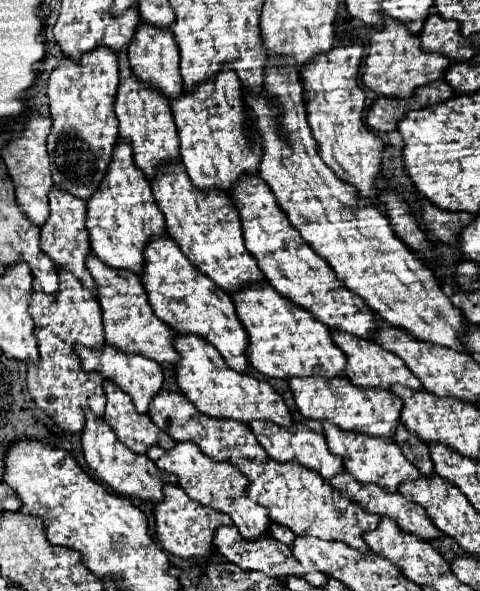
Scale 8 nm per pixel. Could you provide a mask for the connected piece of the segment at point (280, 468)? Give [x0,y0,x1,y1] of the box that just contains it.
[232,459,380,553]

